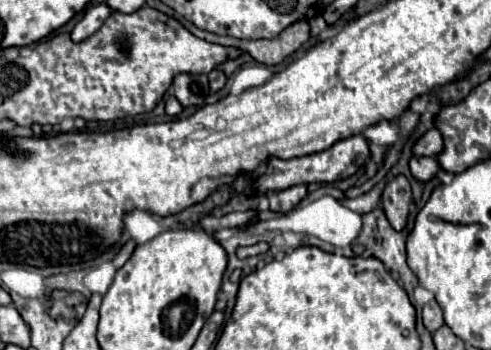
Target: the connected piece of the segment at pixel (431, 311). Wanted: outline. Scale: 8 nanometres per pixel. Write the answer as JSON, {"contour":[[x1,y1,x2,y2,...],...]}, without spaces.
{"contour":[[429,301,425,307,423,307,423,325,429,333,435,333,441,325,443,325,443,311,441,307,435,303,435,301]]}

